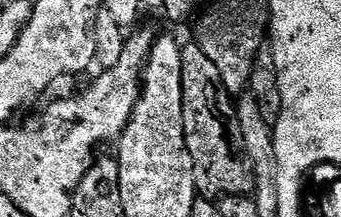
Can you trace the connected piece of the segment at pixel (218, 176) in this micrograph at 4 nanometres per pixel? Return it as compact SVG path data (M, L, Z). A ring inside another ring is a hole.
M194 41L188 42L183 47L181 57L181 85L183 86L183 124L185 125L185 145L189 149L189 157L193 157L193 181L195 190L202 198L218 201L224 199L226 195L251 195L255 190L255 173L253 165L249 159L249 153L245 147L245 137L241 137L241 121L237 117L237 103L229 92L225 89L225 81L221 81L221 72L217 70L217 65L205 57L205 49L198 47Z

